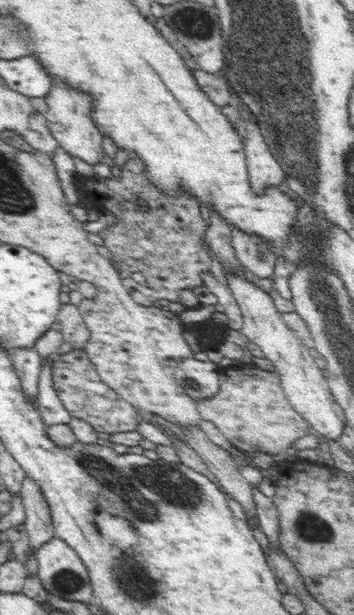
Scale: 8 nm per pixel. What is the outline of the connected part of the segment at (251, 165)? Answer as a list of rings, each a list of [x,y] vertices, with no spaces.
[[[256,123],[245,124],[247,132],[244,142],[248,179],[254,192],[263,193],[266,187],[278,186],[285,179],[285,173],[272,151],[268,148]]]

